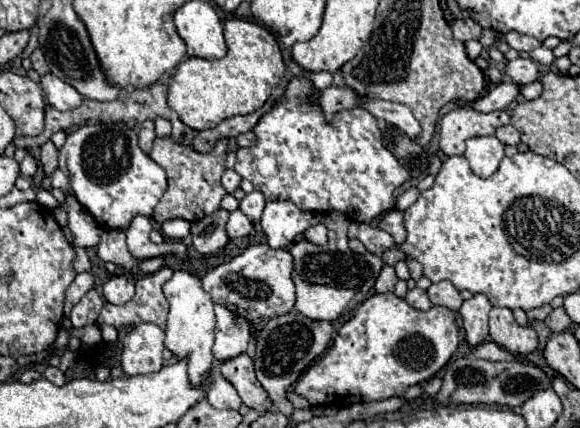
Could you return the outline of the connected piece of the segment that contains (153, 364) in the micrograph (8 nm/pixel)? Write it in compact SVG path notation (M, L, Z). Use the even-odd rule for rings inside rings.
M137 324L123 338L121 366L127 376L159 372L165 332L157 324Z

